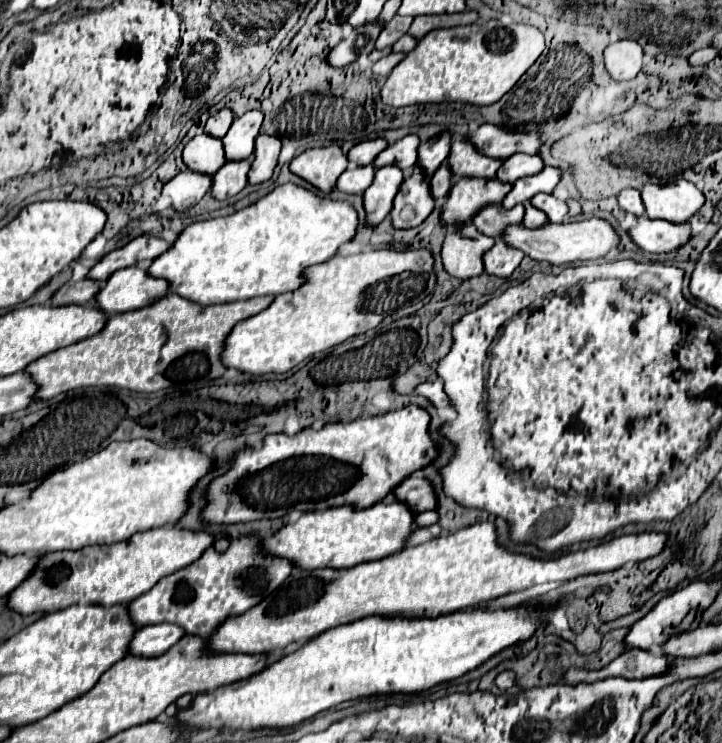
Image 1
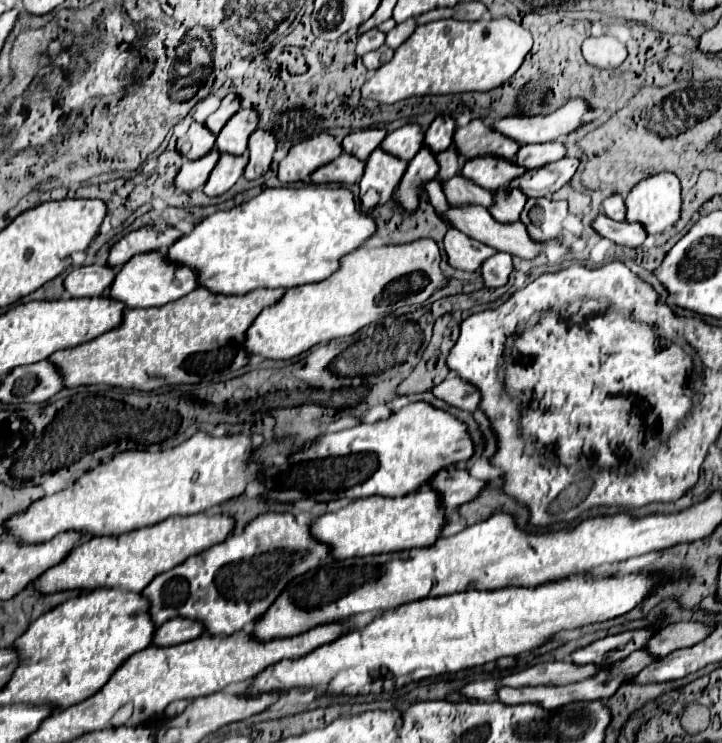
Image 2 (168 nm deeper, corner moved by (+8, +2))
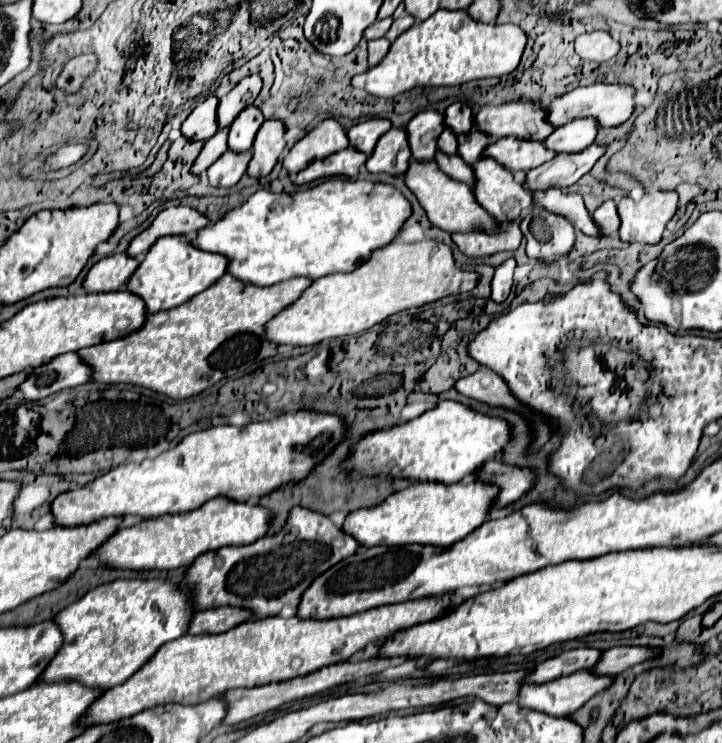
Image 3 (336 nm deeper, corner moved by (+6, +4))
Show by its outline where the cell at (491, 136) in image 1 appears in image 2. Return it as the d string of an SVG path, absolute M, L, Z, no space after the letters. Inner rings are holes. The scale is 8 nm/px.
M572 98L562 108L550 114L534 116L508 116L494 122L494 130L502 132L508 138L514 138L522 144L538 144L564 140L570 132L586 124L584 116L590 112L590 104L584 98Z

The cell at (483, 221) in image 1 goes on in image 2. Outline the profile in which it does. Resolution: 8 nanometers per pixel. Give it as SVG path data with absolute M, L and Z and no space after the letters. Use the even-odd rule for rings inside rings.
M460 174L450 180L444 180L442 190L446 194L446 200L452 206L460 206L460 204L480 204L484 208L492 206L492 192L486 188L480 188L468 178L462 178Z

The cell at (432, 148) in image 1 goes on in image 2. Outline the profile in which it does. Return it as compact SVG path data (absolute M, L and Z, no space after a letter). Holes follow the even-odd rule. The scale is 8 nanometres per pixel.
M438 116L426 130L426 146L430 146L434 154L446 150L452 144L454 130L456 130L456 120L452 116Z

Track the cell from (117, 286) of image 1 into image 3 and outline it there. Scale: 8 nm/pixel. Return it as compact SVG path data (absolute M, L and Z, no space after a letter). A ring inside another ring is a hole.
M164 236L148 250L142 264L130 276L126 288L144 300L148 312L158 312L190 300L198 292L214 284L224 272L226 272L224 256L196 250L186 238L180 236Z

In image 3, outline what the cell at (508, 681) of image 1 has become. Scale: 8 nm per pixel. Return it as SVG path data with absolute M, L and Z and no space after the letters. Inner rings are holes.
M580 670L570 676L564 676L560 680L550 680L548 684L524 684L518 694L518 704L520 708L544 712L550 716L570 716L576 710L580 710L592 696L600 694L602 690L610 688L614 684L614 676L596 676L590 670Z

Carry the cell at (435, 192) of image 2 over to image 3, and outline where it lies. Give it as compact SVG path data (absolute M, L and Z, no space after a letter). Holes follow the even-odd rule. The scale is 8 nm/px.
M426 110L416 114L408 122L406 132L408 132L408 144L410 144L414 160L434 160L436 140L440 132L444 130L442 120L444 120L442 112Z

